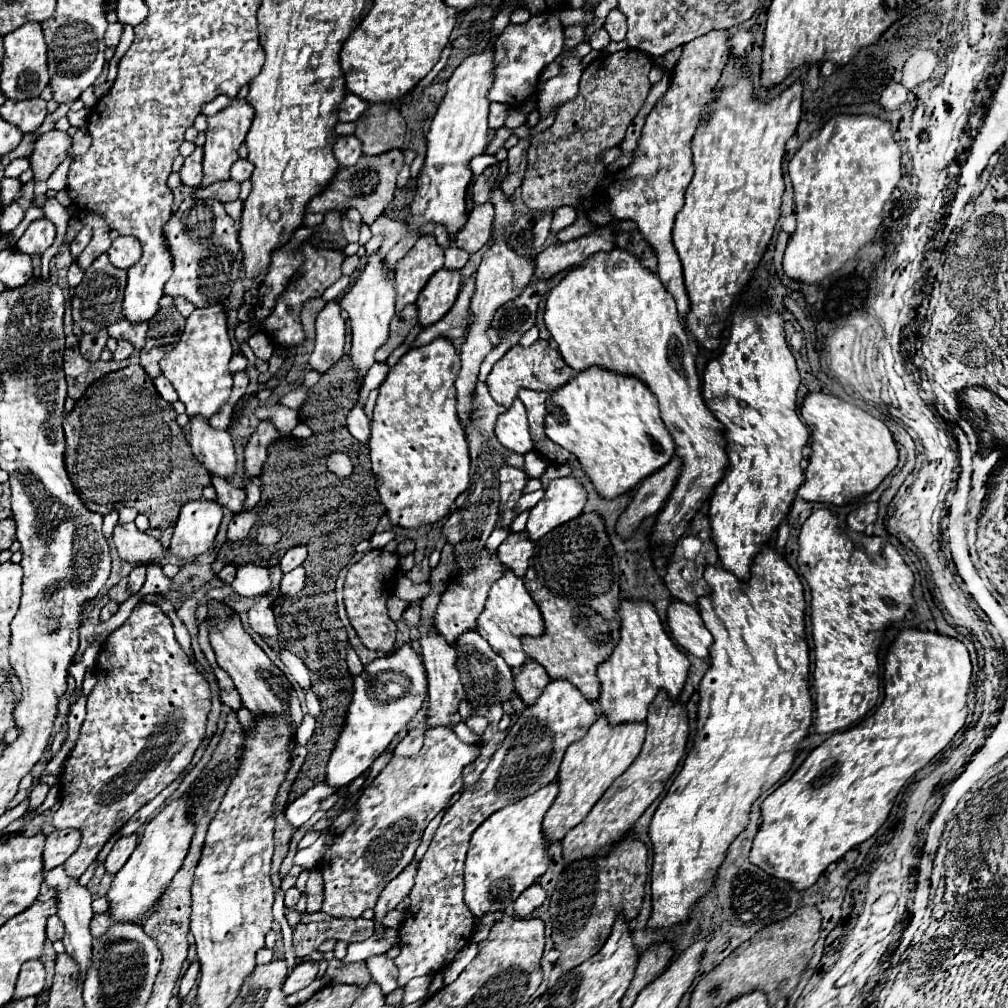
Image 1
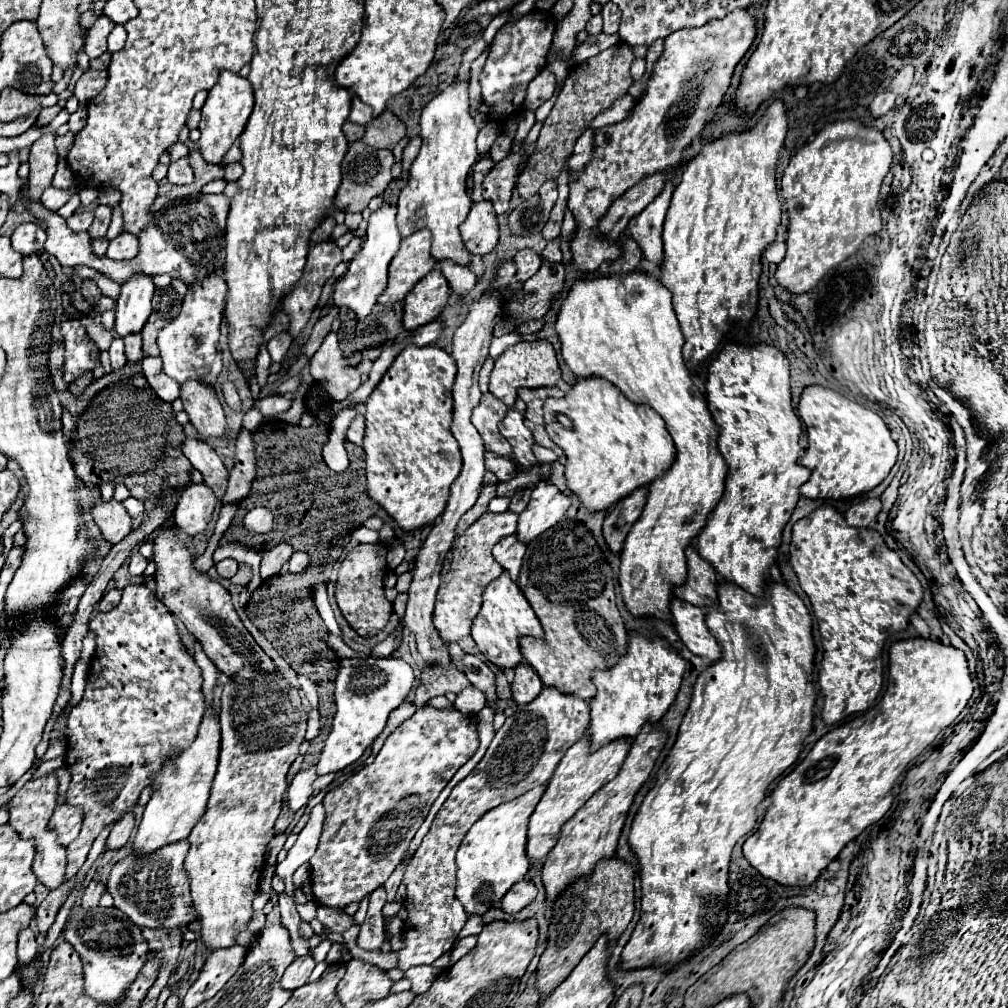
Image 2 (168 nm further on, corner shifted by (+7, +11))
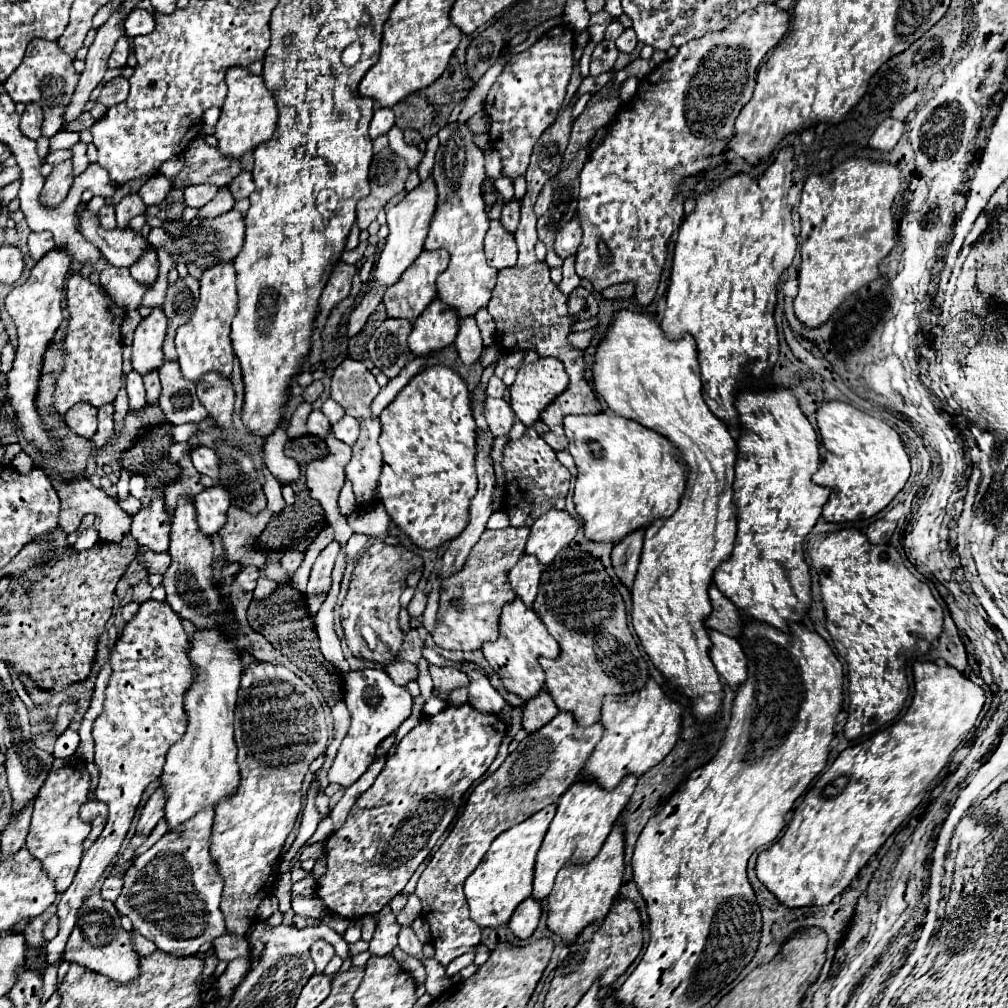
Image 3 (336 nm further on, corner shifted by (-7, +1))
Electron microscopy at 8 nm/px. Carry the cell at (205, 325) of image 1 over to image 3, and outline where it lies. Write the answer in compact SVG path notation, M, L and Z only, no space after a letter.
M220 264L206 270L200 278L200 300L196 304L196 310L192 318L182 324L176 332L176 350L178 350L178 362L180 370L186 380L198 382L206 372L218 372L224 378L230 378L232 374L232 362L234 362L234 350L230 342L230 322L238 312L238 292L236 292L236 272L234 266Z

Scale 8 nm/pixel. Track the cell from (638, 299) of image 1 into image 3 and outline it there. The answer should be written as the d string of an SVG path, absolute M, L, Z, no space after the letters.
M618 310L614 312L612 316L612 322L608 326L608 330L604 332L602 340L598 342L596 346L596 354L594 354L594 362L592 362L592 374L594 374L594 392L598 396L602 396L608 404L608 408L620 416L626 416L626 418L632 418L636 422L640 422L642 426L646 428L652 428L656 430L658 434L662 436L668 436L668 440L672 440L672 444L680 450L684 462L688 464L690 468L690 474L688 474L688 484L686 484L686 492L684 496L680 498L680 506L676 508L676 512L670 516L670 518L664 518L664 520L654 520L648 528L646 528L646 536L644 536L644 548L642 548L642 558L640 558L640 566L638 566L638 574L636 574L636 580L634 580L634 586L632 586L632 626L646 650L646 654L652 658L652 662L656 664L656 668L666 676L666 680L672 684L672 686L678 686L682 688L682 692L686 696L690 696L694 702L692 702L692 714L698 718L698 722L710 722L718 708L720 708L720 700L722 700L722 684L720 684L720 676L716 674L716 668L712 666L712 660L708 658L708 646L712 646L712 642L708 642L708 630L704 626L704 618L712 612L712 606L710 606L710 598L708 598L708 584L712 582L712 574L714 574L714 568L724 562L724 558L728 558L728 554L732 552L732 546L734 546L734 540L736 540L736 504L734 504L734 492L732 492L732 484L734 484L734 462L736 462L736 442L734 438L730 436L726 424L714 416L710 412L710 408L706 406L704 398L702 398L702 382L700 382L700 368L698 368L698 350L696 350L696 342L690 334L684 334L682 338L678 340L670 340L664 330L660 328L660 322L656 318L656 314L650 314L650 312L636 312L636 310Z

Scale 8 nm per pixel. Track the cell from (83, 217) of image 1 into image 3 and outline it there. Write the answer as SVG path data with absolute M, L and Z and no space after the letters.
M130 194L126 198L122 198L122 202L116 206L116 222L118 222L118 228L126 228L128 222L142 214L146 208L146 204L142 202L142 198L138 194Z

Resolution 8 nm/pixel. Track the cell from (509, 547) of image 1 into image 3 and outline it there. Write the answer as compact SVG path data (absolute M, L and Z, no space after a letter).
M524 554L516 564L514 568L510 570L508 574L508 580L510 580L510 586L512 590L516 592L518 598L522 598L522 602L532 608L532 602L536 598L536 592L538 592L538 582L540 582L540 564L536 558Z

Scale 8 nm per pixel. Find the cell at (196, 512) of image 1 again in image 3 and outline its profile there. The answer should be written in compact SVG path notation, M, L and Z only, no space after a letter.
M204 488L198 496L194 496L194 506L196 506L196 518L200 532L206 536L214 536L222 530L228 518L228 506L230 506L230 494L220 488Z

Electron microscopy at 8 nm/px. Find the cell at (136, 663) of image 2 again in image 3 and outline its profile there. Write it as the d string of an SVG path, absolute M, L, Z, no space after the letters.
M156 600L142 602L134 618L126 622L122 634L118 636L116 650L110 656L112 676L106 686L104 710L92 726L92 738L96 742L94 764L100 770L100 782L94 790L94 798L108 806L108 822L94 846L84 852L74 882L58 902L60 932L54 940L46 942L48 962L62 958L82 902L118 854L144 790L160 778L166 752L184 736L188 722L184 696L196 682L198 674L188 656L188 648L188 636L180 618L166 602Z

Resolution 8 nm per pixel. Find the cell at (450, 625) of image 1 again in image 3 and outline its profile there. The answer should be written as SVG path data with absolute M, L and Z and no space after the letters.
M502 528L502 530L484 530L464 570L452 576L452 582L440 590L440 610L436 618L436 632L432 634L434 642L446 650L478 650L484 642L498 638L498 618L506 602L510 602L514 590L508 582L508 570L516 564L516 558L522 558L524 546L528 540L530 528Z

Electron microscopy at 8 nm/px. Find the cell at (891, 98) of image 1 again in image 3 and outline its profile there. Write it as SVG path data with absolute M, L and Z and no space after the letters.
M886 118L870 136L870 146L878 150L892 150L904 132L904 122L896 118Z

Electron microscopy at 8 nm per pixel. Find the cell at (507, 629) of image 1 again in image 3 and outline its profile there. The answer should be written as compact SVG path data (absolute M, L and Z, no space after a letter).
M516 596L512 602L504 604L502 616L500 616L500 636L494 642L486 642L482 646L482 652L492 666L492 670L502 678L502 684L508 692L518 694L522 700L530 700L536 696L536 692L544 686L544 670L538 664L540 656L556 658L558 656L558 642L550 636L540 616L524 606L524 602Z

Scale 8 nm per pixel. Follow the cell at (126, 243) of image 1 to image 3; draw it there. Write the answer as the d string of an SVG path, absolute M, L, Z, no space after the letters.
M148 246L142 256L130 266L130 274L134 280L144 282L144 284L152 284L158 276L158 256L156 250L152 246Z

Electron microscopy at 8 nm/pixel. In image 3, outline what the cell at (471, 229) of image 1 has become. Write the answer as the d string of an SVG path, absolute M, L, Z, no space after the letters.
M492 220L490 222L490 230L486 232L486 240L484 240L484 252L486 252L486 260L490 266L502 270L502 268L510 268L516 264L516 240L514 234L508 232L500 220Z

